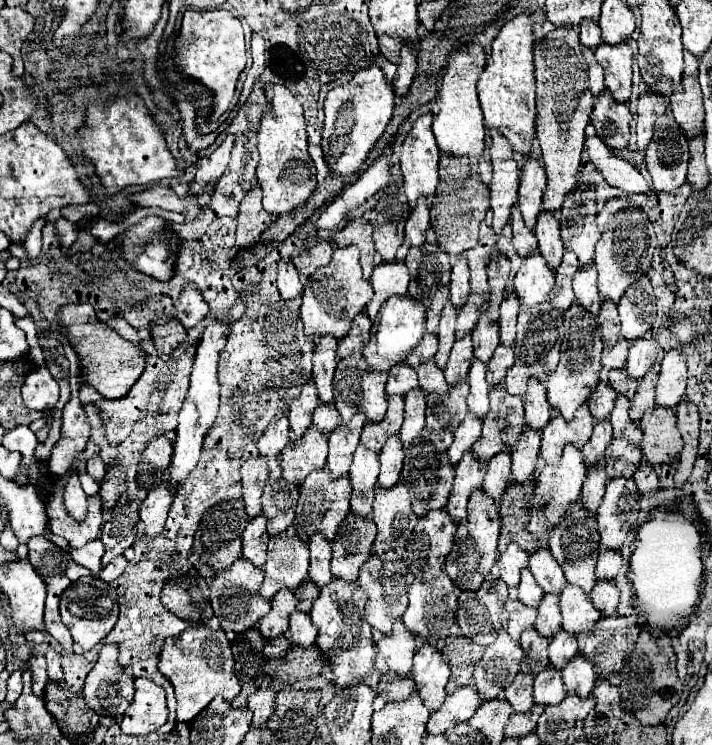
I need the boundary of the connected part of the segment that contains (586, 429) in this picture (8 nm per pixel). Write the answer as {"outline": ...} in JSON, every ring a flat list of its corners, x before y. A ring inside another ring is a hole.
{"outline":[[580,406,580,410,576,410,570,422,564,422,564,418,554,416,542,430,542,448,540,448,542,460,546,464,558,462,566,444,582,448,588,442,592,428,594,418,590,416,588,406]]}

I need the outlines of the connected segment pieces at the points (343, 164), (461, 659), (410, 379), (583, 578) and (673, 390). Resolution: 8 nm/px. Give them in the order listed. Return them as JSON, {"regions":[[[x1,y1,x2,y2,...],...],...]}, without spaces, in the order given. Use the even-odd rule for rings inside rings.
{"regions":[[[368,66,360,70,350,82,332,88,324,100,324,132,322,132,322,152,332,174,348,176,354,174,368,158,368,152,376,146,378,138,384,134,388,120,394,110,394,92,386,82,386,76,378,66]],[[450,634,444,640,444,646,440,652,442,652,444,662,448,662,450,672,452,672,452,676,446,684,446,694,452,694,456,688,470,684,474,664,480,660,484,646,472,642,464,634]],[[398,364,388,372,388,382,386,382,386,394,398,394,404,396,408,394,412,388,416,388,416,370,408,368,406,364]],[[580,500,572,506,570,514,550,532,550,540,548,540,548,548,550,548,552,556,556,558,556,562,560,562,568,584,580,586,586,594,590,594,590,590,596,584,594,566,596,566,598,546,600,546,598,540,600,540,600,536,598,536,598,530,596,530,596,516,588,514]],[[670,350,660,368,656,386,656,404,664,408,674,408,686,390,686,360,680,350]]]}

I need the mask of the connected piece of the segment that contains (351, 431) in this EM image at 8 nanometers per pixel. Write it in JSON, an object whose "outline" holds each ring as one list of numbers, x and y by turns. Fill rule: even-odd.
{"outline":[[356,412,346,426,338,426,328,434,330,452,328,452,326,470,332,474,332,478,340,478,348,472,352,464,352,454,360,444,360,432,364,422,366,422,364,414]]}

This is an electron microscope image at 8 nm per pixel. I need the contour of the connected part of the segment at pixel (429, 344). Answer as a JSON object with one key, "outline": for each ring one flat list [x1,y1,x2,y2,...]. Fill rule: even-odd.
{"outline":[[424,334,424,338,414,348,414,352,406,358,406,362,408,362,408,366,416,368,416,366,432,360,434,354,436,354,436,350,438,350,438,338,436,338,436,334]]}

